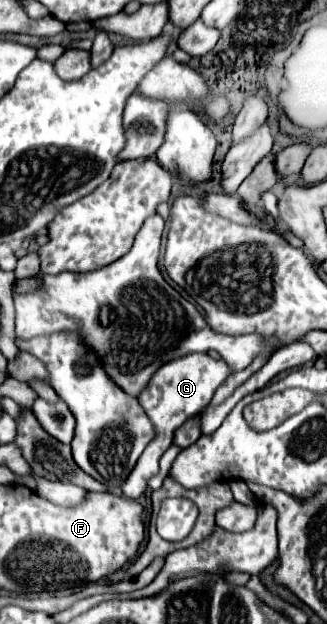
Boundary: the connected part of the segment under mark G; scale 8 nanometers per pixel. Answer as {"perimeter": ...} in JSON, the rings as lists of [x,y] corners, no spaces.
{"perimeter":[[[209,354],[183,356],[183,358],[173,360],[167,366],[159,368],[159,372],[155,372],[155,376],[151,378],[149,388],[143,390],[143,394],[139,394],[139,402],[143,404],[143,410],[147,412],[147,416],[151,418],[151,422],[155,424],[155,430],[159,432],[159,436],[155,436],[155,440],[145,448],[143,456],[139,458],[139,464],[133,468],[131,476],[121,486],[125,498],[137,500],[139,496],[143,496],[143,492],[147,490],[147,480],[159,472],[159,460],[161,460],[163,452],[171,446],[175,430],[183,422],[187,422],[189,418],[197,416],[203,408],[207,408],[207,404],[211,402],[215,390],[231,374],[235,374],[235,370],[225,360],[221,360],[221,358],[213,360]]]}

